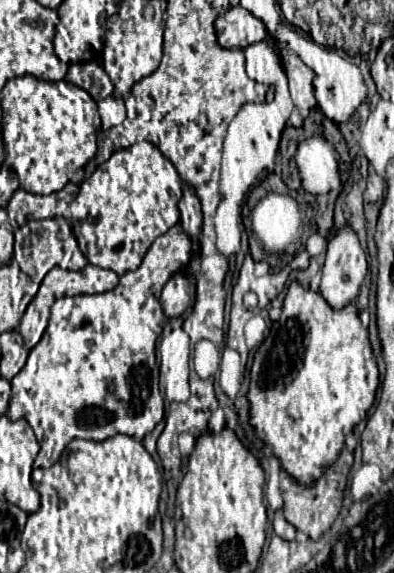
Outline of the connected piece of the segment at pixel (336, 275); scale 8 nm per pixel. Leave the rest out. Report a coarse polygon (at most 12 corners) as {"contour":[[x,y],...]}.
{"contour":[[350,225],[328,243],[320,295],[332,309],[358,297],[366,255]]}

